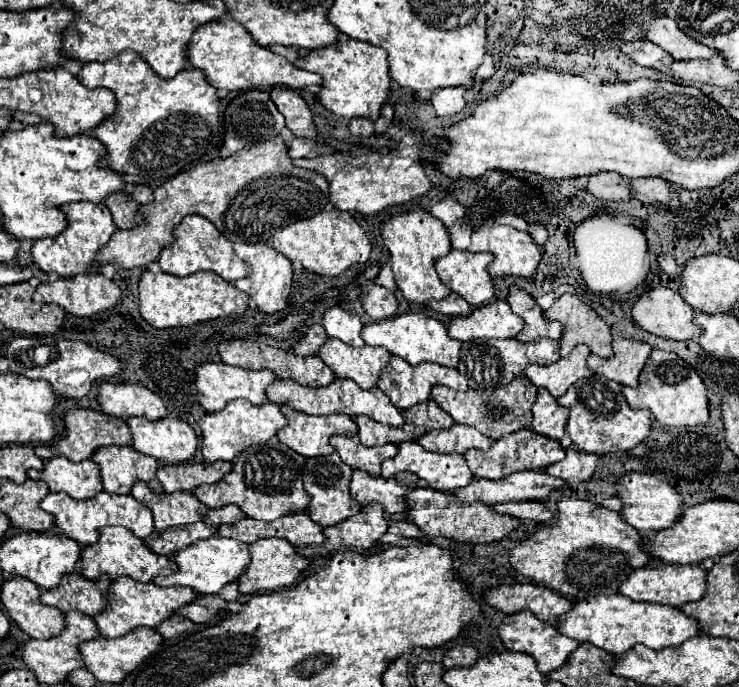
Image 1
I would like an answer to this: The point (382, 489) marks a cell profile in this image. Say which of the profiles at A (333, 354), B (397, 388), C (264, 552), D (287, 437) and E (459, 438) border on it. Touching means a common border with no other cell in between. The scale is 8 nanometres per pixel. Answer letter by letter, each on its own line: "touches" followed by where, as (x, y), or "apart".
A: apart
B: apart
C: apart
D: apart
E: apart

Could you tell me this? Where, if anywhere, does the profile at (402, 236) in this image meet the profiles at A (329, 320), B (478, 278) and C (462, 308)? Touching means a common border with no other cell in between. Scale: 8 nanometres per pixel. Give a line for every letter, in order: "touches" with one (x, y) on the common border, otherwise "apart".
A: apart
B: touches (437, 272)
C: touches (437, 299)

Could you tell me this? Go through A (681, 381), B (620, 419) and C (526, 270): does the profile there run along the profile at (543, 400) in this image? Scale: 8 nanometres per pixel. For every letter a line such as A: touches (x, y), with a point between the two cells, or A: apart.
A: apart
B: touches (568, 413)
C: apart

